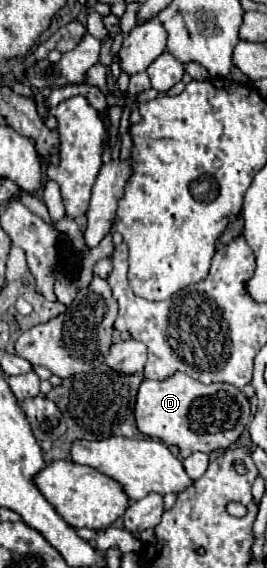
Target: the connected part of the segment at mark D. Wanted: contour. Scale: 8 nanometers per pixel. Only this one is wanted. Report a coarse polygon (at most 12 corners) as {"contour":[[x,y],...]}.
{"contour":[[178,372],[144,380],[134,416],[180,456],[234,446],[250,402]]}

